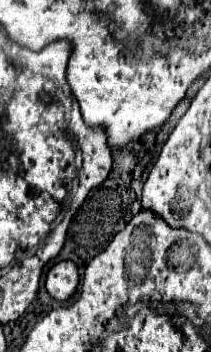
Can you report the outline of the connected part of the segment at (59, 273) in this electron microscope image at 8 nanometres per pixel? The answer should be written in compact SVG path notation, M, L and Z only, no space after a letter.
M63 259L55 265L51 265L47 271L45 287L53 299L59 299L59 301L69 299L75 293L77 283L79 283L77 265L69 259Z

